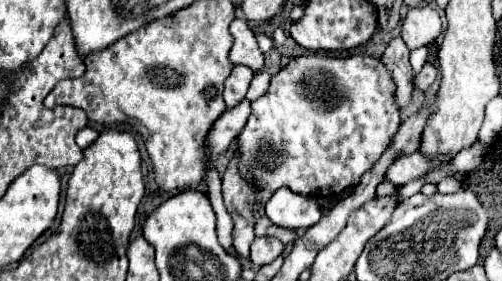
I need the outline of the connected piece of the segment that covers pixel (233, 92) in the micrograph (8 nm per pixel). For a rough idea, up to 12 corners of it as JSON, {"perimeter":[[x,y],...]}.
{"perimeter":[[234,66],[226,80],[224,102],[236,106],[248,92],[254,72]]}

